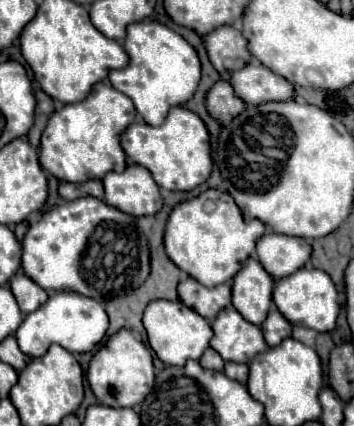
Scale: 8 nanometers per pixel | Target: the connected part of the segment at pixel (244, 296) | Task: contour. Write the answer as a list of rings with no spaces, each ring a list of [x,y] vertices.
[[[254,257],[246,259],[232,283],[232,303],[250,323],[262,325],[272,305],[272,277]]]

